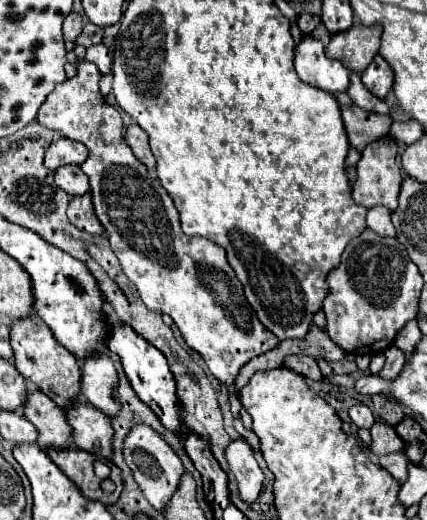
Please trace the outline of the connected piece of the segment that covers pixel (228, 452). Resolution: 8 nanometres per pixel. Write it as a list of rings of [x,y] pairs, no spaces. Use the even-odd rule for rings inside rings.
[[[245,438],[233,440],[225,448],[225,458],[231,472],[239,484],[239,494],[247,504],[253,504],[259,498],[263,486],[263,472],[255,460],[255,452]]]

